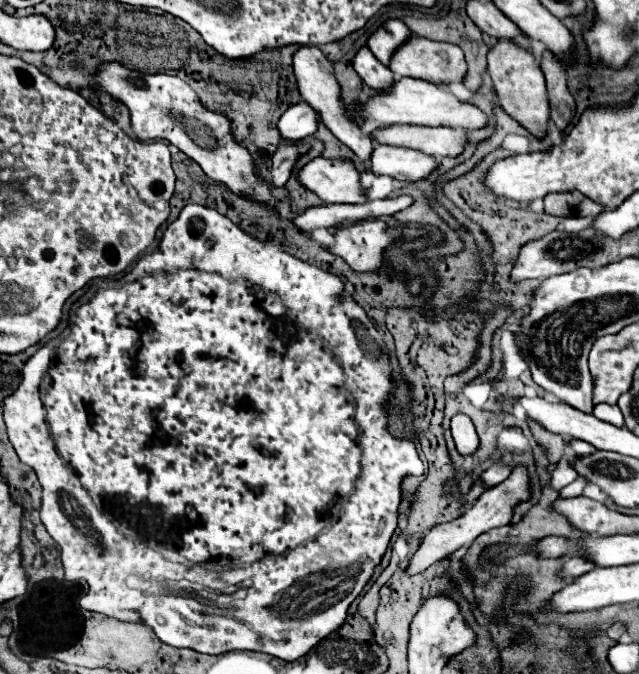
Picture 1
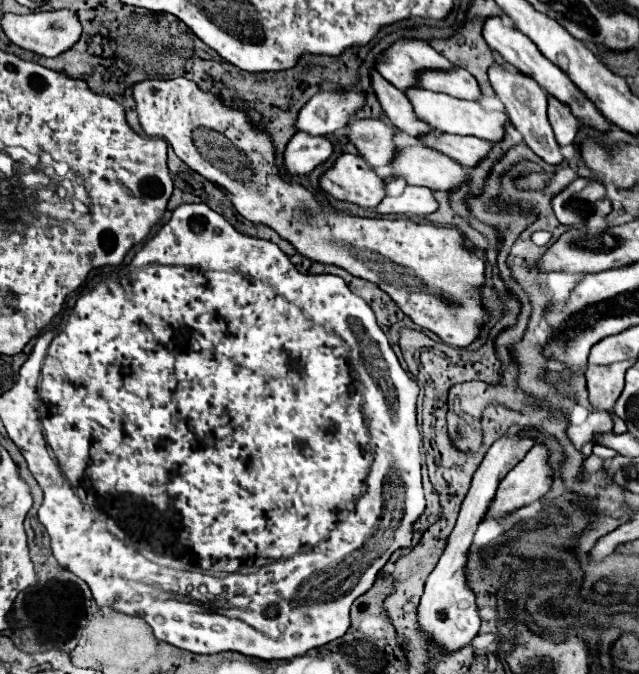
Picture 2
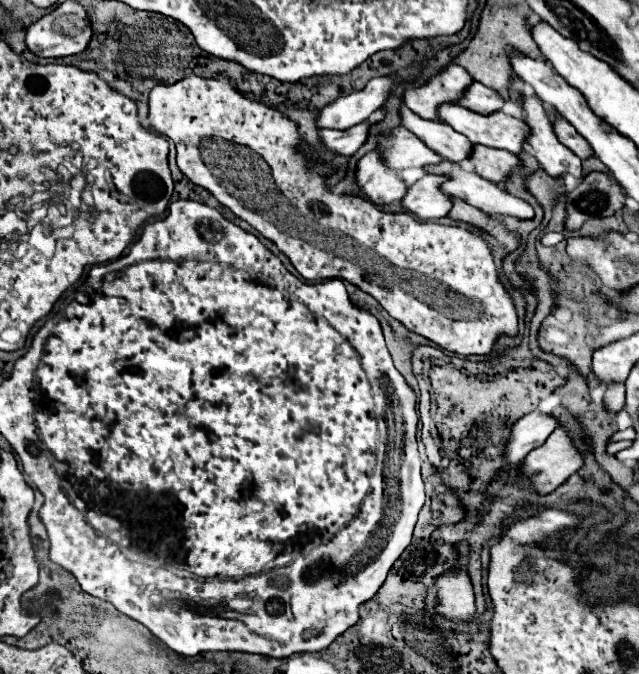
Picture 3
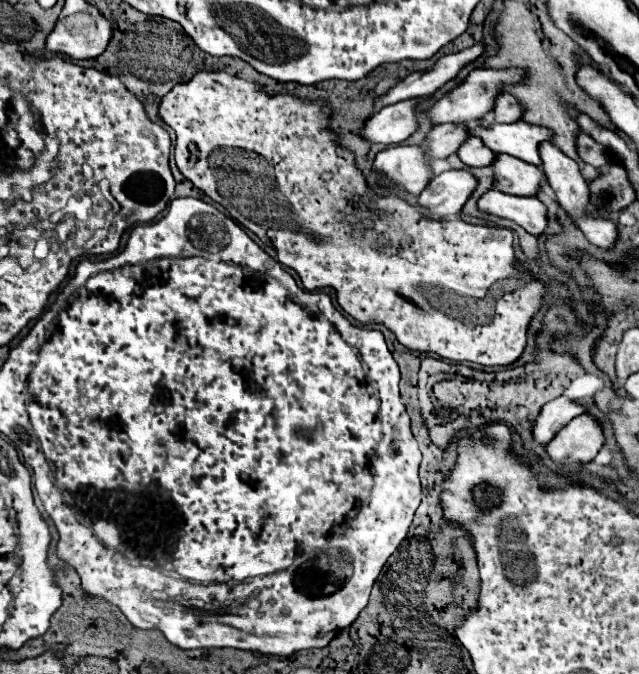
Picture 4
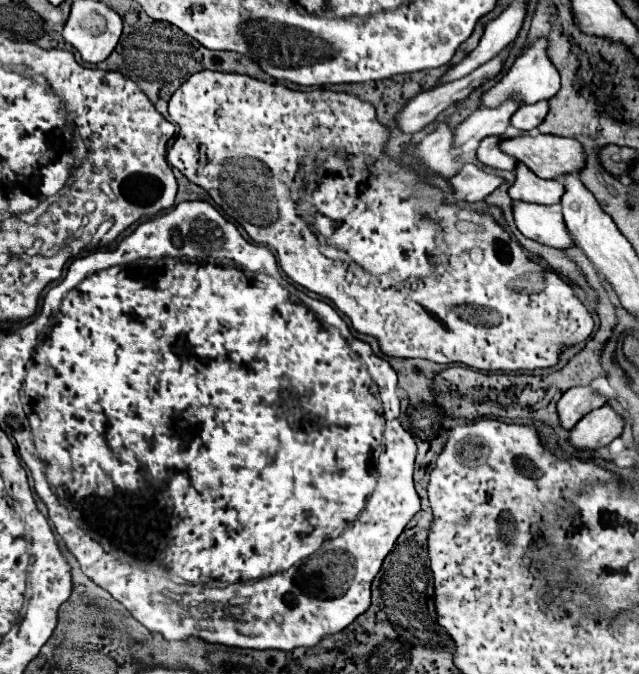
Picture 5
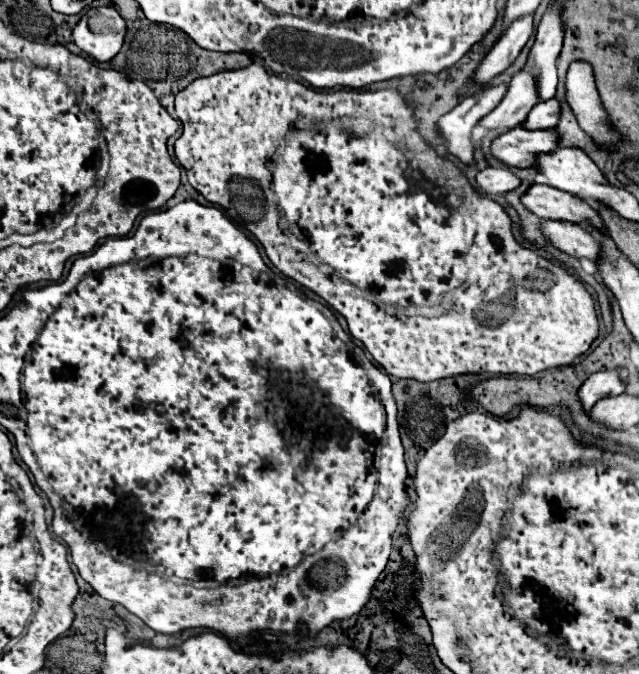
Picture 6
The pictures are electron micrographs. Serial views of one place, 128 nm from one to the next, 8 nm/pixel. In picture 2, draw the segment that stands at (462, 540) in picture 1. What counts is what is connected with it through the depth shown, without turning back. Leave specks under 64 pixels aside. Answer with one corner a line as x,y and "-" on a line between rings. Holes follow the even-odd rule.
534,446
522,462
518,462
508,476
500,482
484,520
502,518
522,506
540,500
550,490
552,470
546,464
548,450
544,446

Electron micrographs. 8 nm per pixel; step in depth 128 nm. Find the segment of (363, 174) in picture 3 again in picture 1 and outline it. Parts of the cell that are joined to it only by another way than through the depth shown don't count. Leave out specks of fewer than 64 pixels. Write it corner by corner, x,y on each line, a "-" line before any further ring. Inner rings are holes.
318,156
310,160
296,178
324,202
364,202
360,176
350,160
324,160

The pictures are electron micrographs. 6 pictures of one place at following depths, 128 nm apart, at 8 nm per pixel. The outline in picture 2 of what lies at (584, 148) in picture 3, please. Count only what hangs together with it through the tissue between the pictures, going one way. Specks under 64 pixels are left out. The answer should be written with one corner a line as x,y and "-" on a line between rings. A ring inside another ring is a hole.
548,98
548,118
554,128
558,144
574,144
574,136
578,130
576,116
572,116
572,110
568,110
568,104
560,104
560,100

